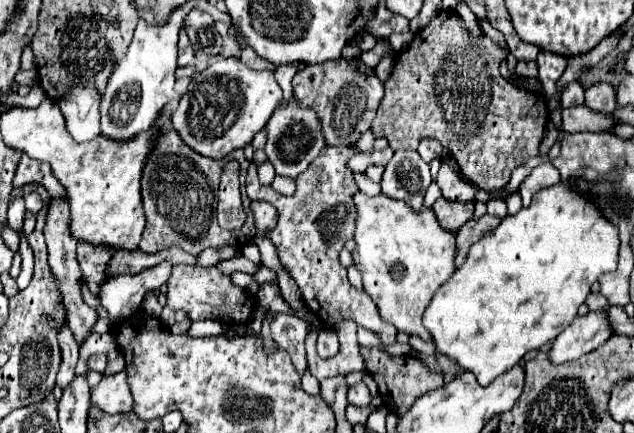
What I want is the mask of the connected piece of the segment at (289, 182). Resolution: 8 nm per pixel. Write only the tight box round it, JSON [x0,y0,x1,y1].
[272,175,296,193]

